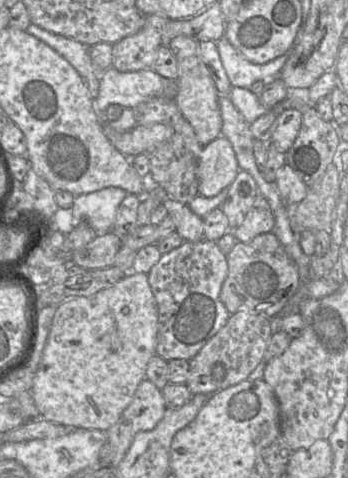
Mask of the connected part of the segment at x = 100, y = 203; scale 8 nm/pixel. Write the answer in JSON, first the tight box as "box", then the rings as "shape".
{"box":[72,187,128,235],"shape":[[[108,187],[75,196],[72,207],[73,228],[80,223],[87,223],[97,235],[111,231],[117,209],[128,194],[121,188]]]}

